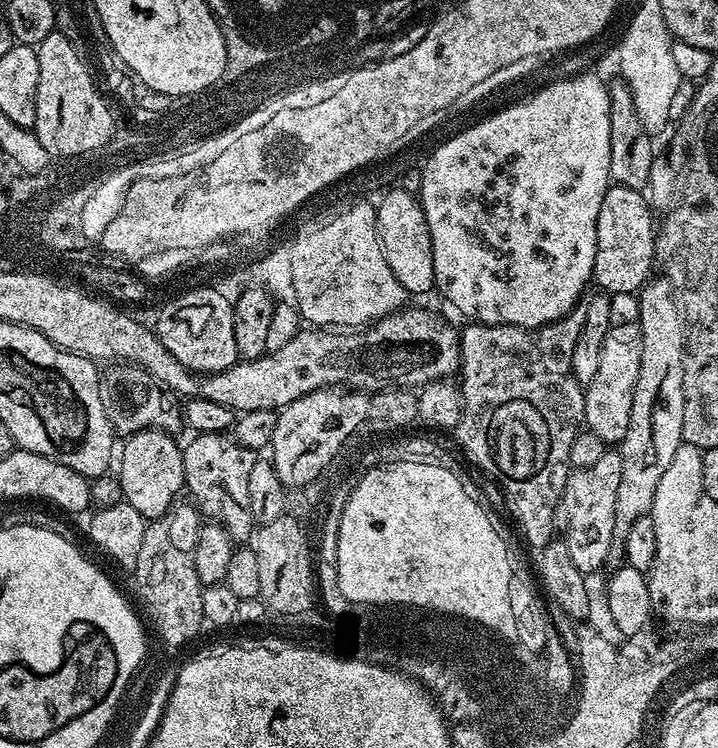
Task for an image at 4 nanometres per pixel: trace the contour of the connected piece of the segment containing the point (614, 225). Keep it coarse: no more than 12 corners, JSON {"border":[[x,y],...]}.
{"border":[[609,187],[596,219],[594,284],[639,293],[656,256],[639,188]]}

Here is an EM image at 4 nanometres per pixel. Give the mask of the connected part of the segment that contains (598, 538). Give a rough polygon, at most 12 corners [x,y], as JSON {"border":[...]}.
{"border":[[619,451],[569,475],[556,532],[591,574],[608,559]]}

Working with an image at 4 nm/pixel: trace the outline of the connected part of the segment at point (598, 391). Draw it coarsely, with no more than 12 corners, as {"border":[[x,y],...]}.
{"border":[[617,325],[584,388],[584,419],[606,446],[630,426],[640,333]]}

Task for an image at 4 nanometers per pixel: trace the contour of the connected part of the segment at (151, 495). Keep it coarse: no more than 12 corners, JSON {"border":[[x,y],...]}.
{"border":[[140,430],[120,456],[124,503],[145,521],[185,491],[181,445]]}

